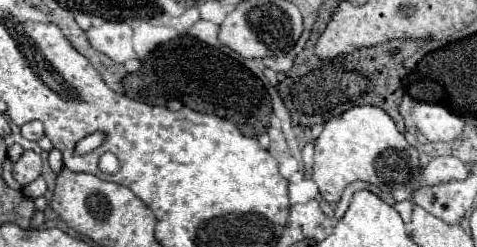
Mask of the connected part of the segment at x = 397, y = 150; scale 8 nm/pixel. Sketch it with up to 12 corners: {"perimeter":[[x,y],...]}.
{"perimeter":[[377,106],[331,118],[313,182],[339,204],[351,182],[395,202],[421,188],[419,152]]}

